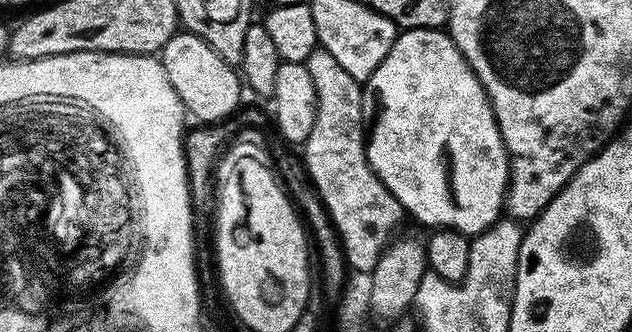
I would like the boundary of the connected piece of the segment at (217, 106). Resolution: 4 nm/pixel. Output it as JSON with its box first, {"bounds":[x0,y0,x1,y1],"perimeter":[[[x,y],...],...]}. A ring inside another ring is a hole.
{"bounds":[159,33,243,124],"perimeter":[[[188,33],[173,35],[171,41],[161,48],[159,58],[186,112],[202,124],[220,123],[242,106],[243,83],[238,72],[199,36]]]}

